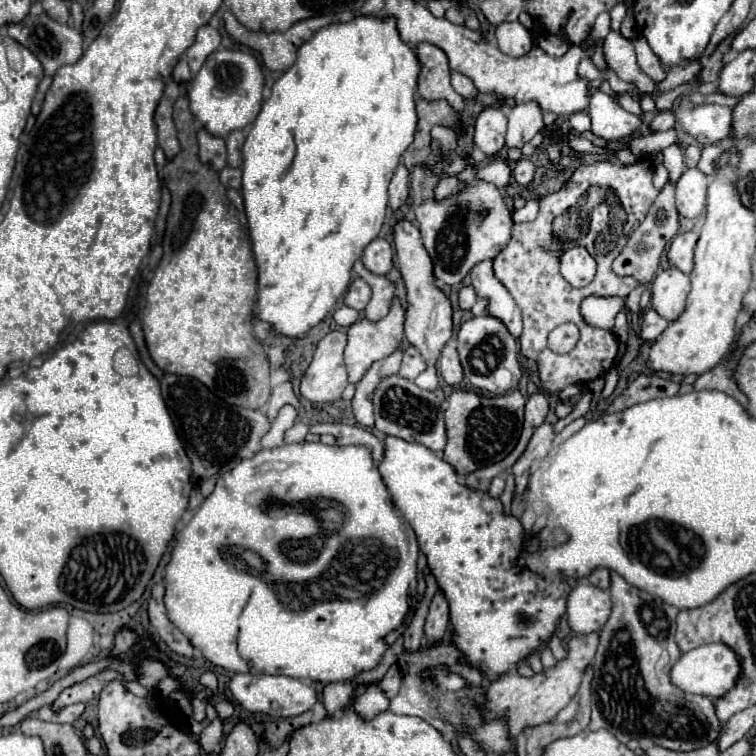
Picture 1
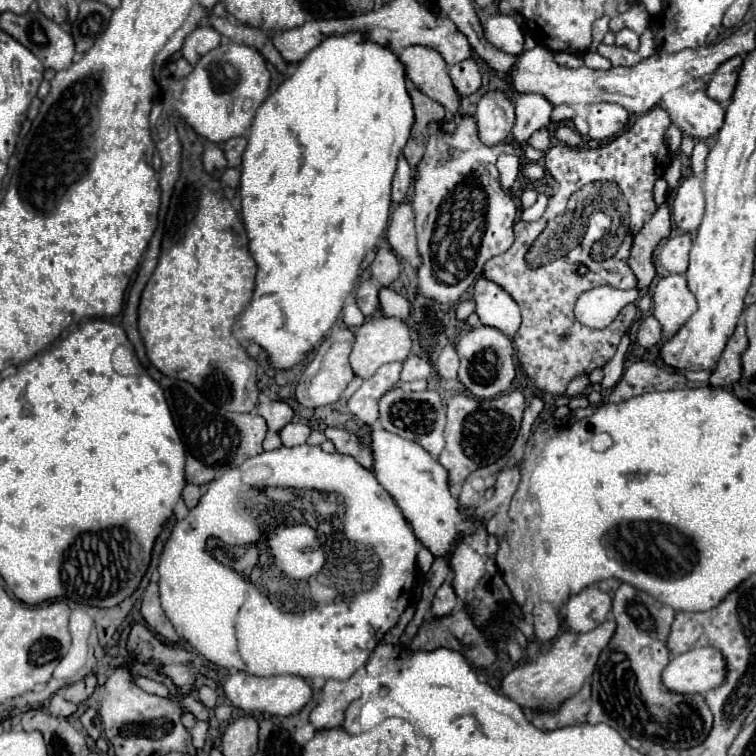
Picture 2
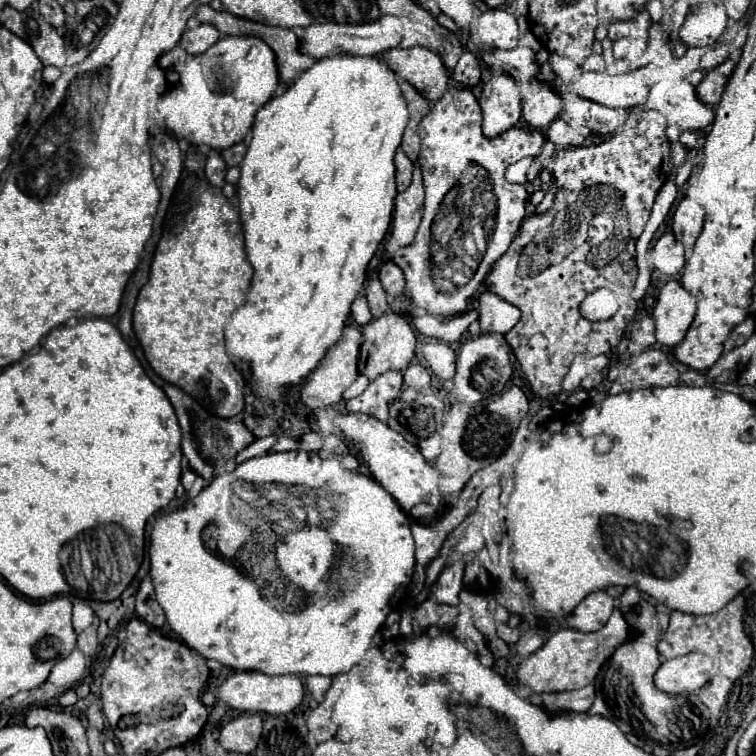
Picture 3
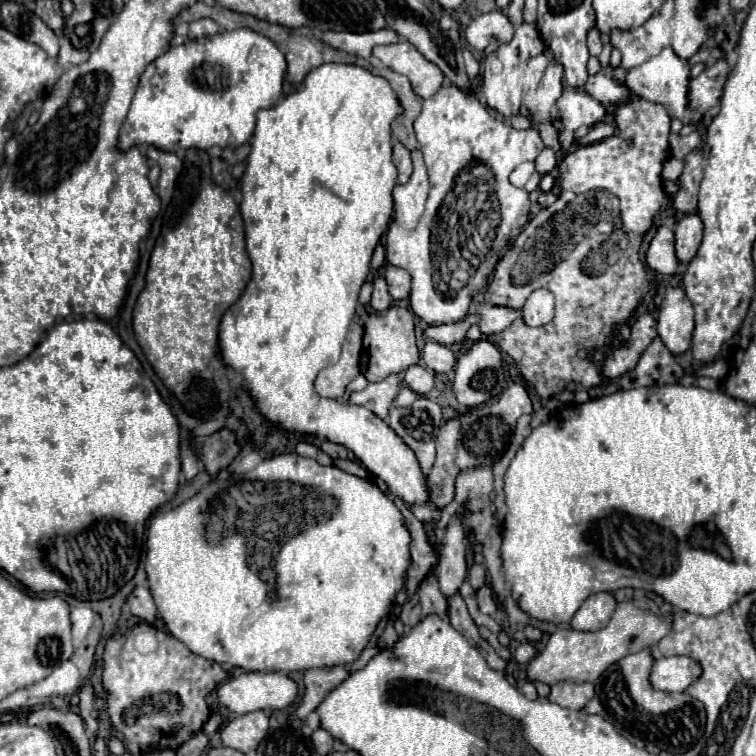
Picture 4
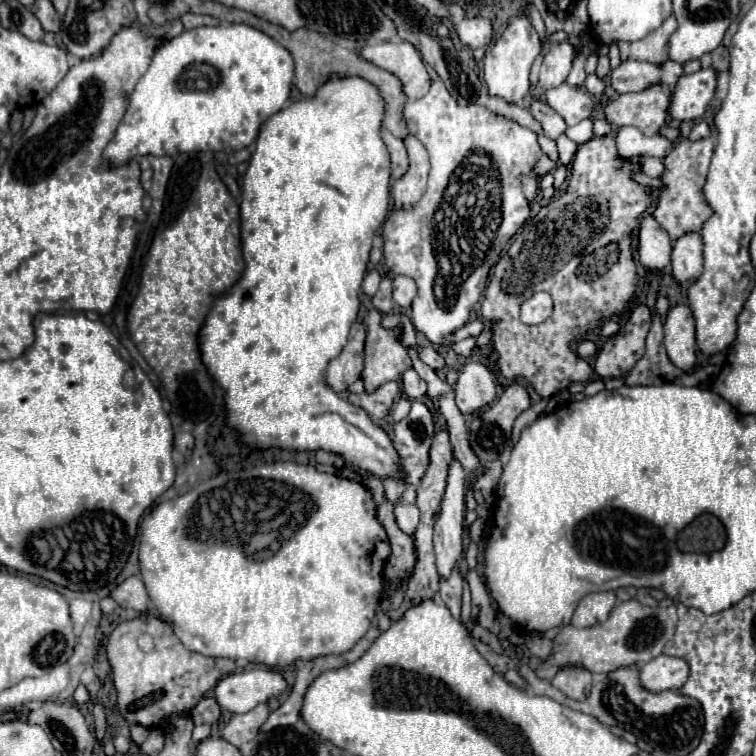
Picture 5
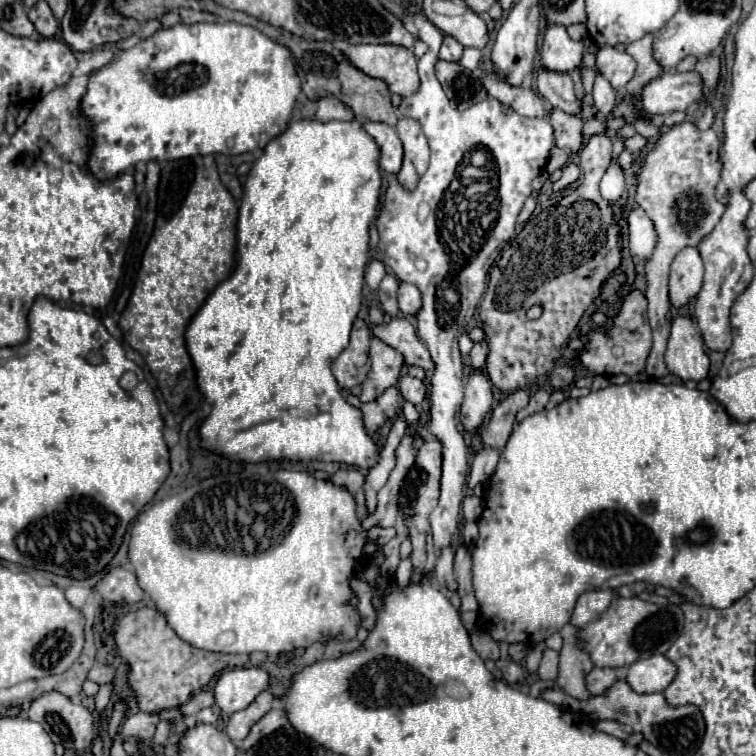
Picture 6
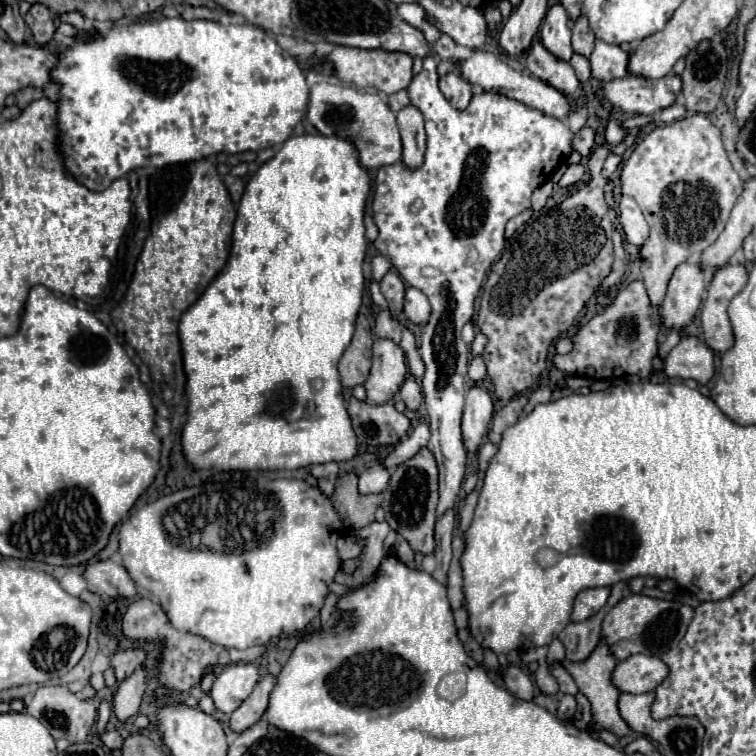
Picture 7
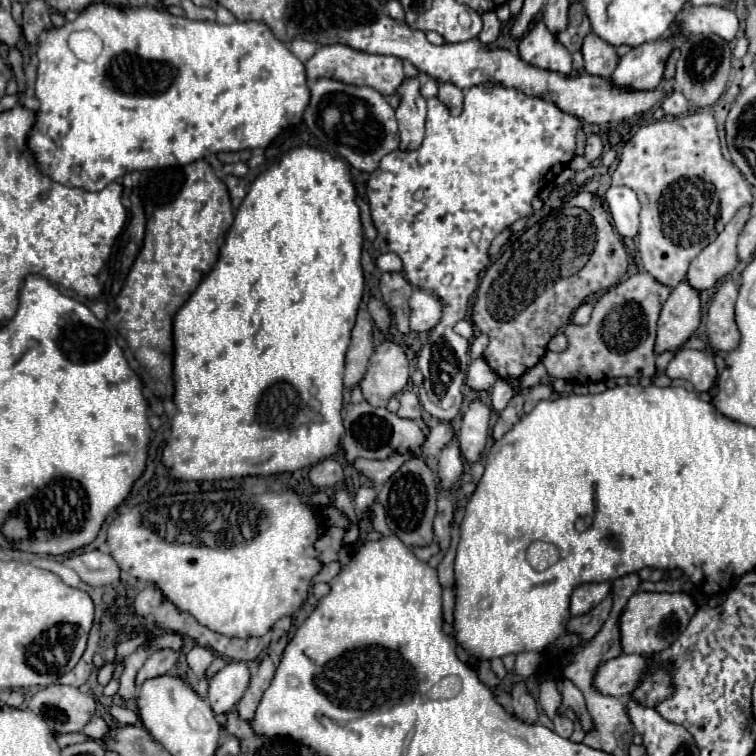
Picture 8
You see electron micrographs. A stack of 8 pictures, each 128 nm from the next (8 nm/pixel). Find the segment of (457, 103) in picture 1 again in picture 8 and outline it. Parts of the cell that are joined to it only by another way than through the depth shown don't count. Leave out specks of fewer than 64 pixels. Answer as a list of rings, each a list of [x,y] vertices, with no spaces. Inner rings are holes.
[[[330,44],[330,46],[322,46],[308,62],[306,62],[306,76],[310,80],[314,78],[334,78],[340,80],[344,84],[354,84],[354,86],[370,86],[374,90],[378,90],[382,96],[390,96],[394,94],[400,84],[404,82],[406,74],[404,74],[404,64],[400,58],[396,56],[378,56],[378,54],[368,54],[368,52],[360,52],[354,50],[350,46],[344,44]]]

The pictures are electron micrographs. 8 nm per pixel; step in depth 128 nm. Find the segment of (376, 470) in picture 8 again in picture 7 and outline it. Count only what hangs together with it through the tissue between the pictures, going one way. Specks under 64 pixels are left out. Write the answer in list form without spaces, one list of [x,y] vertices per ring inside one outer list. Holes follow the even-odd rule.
[[[418,424],[418,426],[412,428],[412,432],[410,432],[400,444],[396,444],[396,448],[384,458],[384,466],[386,466],[386,468],[394,468],[394,466],[406,462],[406,460],[412,458],[422,446],[426,446],[428,438],[430,438],[428,424]]]

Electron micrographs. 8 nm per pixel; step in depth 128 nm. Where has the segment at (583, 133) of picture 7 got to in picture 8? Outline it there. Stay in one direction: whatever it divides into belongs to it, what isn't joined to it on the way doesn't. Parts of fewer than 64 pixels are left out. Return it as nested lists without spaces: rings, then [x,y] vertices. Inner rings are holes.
[[[590,134],[588,138],[586,138],[586,152],[584,152],[584,158],[588,160],[588,162],[594,162],[596,158],[600,158],[600,154],[602,154],[602,140],[600,140],[600,136],[596,136],[596,134]]]

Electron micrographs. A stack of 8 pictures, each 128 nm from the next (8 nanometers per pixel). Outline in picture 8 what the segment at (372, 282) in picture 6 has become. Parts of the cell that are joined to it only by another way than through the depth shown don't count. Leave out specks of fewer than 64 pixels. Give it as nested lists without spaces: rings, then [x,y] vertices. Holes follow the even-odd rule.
[[[388,252],[388,254],[380,254],[376,258],[376,266],[382,270],[382,272],[400,272],[402,270],[402,262],[396,254]]]

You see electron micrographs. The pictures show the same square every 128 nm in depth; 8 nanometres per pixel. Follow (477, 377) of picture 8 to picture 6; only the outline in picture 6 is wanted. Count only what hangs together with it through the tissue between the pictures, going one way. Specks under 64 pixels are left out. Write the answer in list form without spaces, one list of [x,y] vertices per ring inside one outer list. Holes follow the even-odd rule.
[[[486,340],[474,342],[474,348],[470,352],[470,360],[472,360],[474,368],[482,368],[484,362],[486,362],[486,356],[488,356],[488,344],[486,344]]]

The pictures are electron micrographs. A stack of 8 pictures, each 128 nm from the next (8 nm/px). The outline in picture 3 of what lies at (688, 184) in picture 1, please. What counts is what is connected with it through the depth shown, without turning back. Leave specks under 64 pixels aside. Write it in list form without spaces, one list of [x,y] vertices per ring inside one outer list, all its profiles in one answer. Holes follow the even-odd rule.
[[[684,196],[676,208],[674,208],[674,214],[672,214],[672,228],[674,228],[674,234],[676,238],[686,246],[690,248],[694,244],[694,240],[698,238],[700,230],[702,230],[702,224],[704,224],[704,206],[698,204],[696,200]]]

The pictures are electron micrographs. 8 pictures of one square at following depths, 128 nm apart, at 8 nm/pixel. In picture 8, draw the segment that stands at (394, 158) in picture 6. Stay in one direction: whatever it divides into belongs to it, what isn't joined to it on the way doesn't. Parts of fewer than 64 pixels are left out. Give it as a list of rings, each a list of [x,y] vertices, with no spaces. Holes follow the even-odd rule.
[[[318,78],[310,84],[310,94],[312,98],[304,112],[304,124],[324,148],[338,152],[338,156],[350,162],[354,168],[372,172],[376,170],[380,158],[398,150],[398,122],[392,106],[380,92],[350,86],[332,78]]]

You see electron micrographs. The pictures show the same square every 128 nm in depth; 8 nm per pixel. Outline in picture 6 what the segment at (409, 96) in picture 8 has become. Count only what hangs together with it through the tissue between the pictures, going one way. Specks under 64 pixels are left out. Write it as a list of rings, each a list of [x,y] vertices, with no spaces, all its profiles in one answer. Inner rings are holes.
[[[400,118],[396,124],[396,132],[404,144],[404,164],[402,164],[402,170],[398,172],[398,182],[408,192],[412,192],[418,180],[428,170],[428,158],[430,158],[428,142],[418,122],[410,118]]]

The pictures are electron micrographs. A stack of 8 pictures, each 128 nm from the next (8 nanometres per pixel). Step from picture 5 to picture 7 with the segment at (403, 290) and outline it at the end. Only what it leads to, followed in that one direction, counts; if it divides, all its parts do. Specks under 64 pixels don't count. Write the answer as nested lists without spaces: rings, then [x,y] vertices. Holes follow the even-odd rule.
[[[408,286],[406,296],[404,296],[404,314],[410,318],[414,324],[424,324],[430,314],[430,302],[428,298],[418,290]]]

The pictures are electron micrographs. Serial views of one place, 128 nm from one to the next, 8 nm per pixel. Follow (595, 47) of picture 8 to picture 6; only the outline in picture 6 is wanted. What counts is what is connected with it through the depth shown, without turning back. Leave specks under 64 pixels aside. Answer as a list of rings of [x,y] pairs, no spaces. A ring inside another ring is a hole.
[[[600,48],[600,52],[596,54],[596,70],[604,74],[604,78],[614,88],[622,88],[634,78],[636,62],[630,54],[616,48]]]

